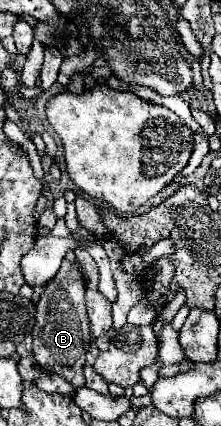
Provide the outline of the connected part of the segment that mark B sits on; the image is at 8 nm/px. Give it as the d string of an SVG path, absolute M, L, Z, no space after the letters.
M63 261L55 279L45 287L37 303L37 321L33 327L33 355L41 369L57 373L73 387L83 387L83 365L91 345L91 329L85 313L85 281L77 265Z

